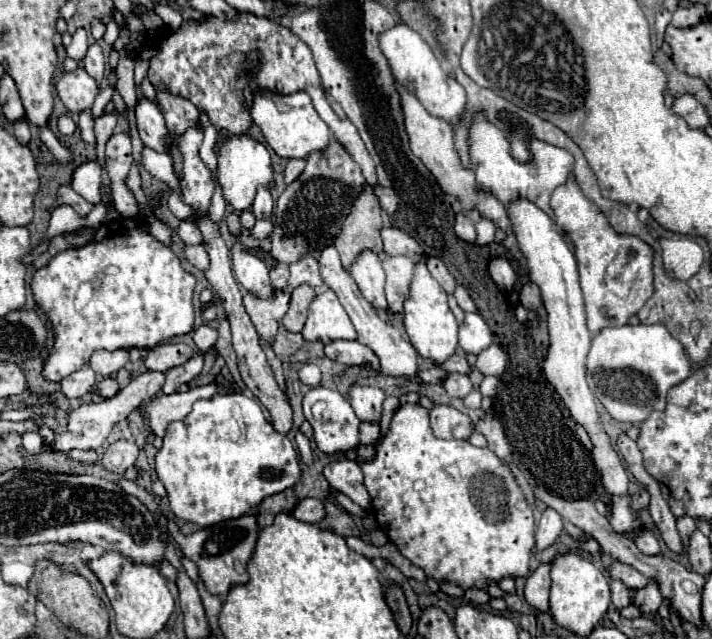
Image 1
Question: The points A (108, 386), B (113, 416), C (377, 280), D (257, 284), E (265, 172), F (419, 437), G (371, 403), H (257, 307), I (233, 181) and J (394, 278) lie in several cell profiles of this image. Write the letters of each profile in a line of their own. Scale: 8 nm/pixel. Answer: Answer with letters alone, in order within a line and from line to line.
A
B
C
D
E I
F
G
H
J

